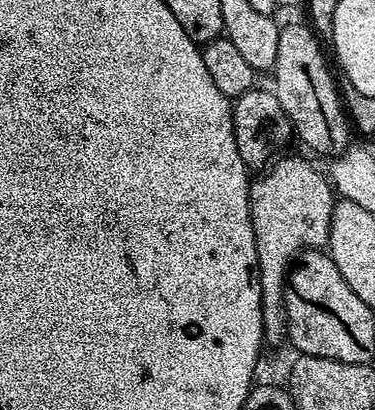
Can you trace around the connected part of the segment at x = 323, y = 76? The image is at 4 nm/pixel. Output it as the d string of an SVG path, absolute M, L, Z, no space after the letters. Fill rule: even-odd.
M293 22L290 26L287 24L281 26L281 32L279 34L279 52L277 53L277 60L273 65L271 71L271 77L273 77L273 83L271 83L272 89L275 91L277 99L279 100L279 104L283 108L283 112L286 116L289 117L289 122L293 125L293 133L299 139L302 138L303 141L306 142L307 145L310 146L311 149L314 150L317 154L329 154L328 156L338 156L344 154L347 147L350 145L349 141L349 130L351 134L351 123L347 117L347 111L343 105L343 98L342 95L339 93L337 95L337 86L333 83L333 78L329 75L329 66L325 63L325 54L321 51L321 46L319 43L318 35L314 33L312 29L308 25L302 24L300 26L299 23Z

